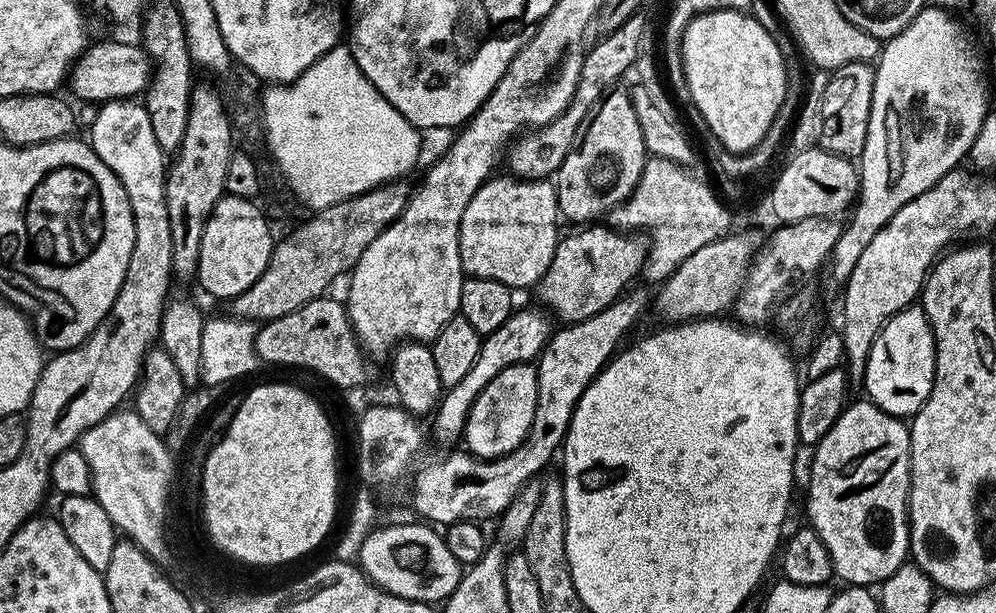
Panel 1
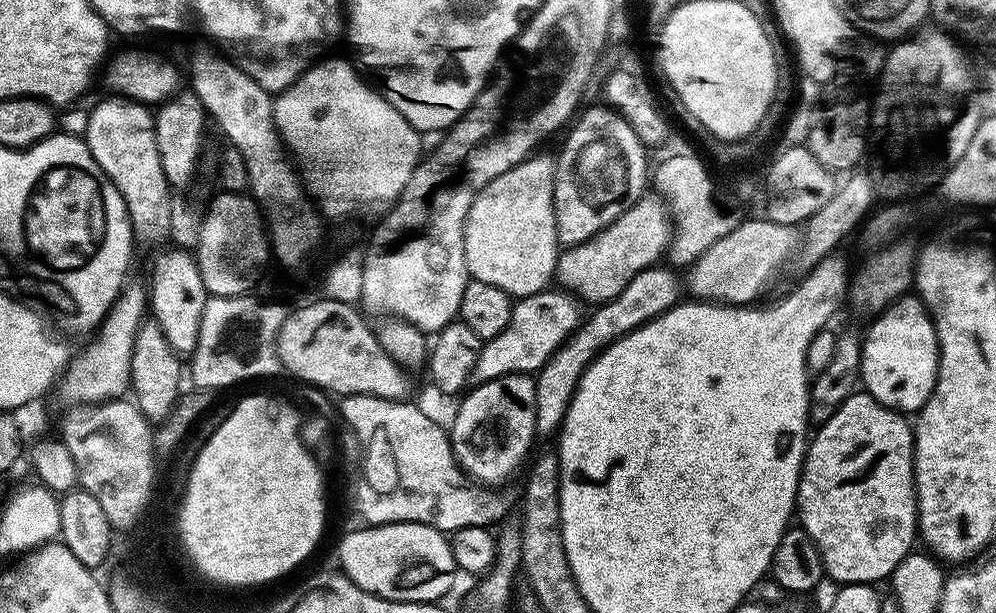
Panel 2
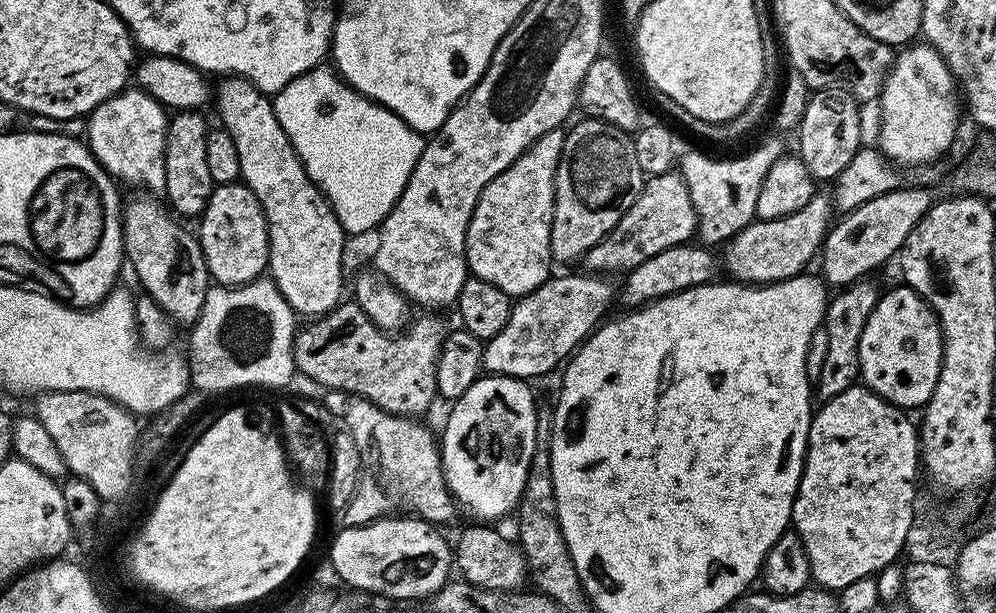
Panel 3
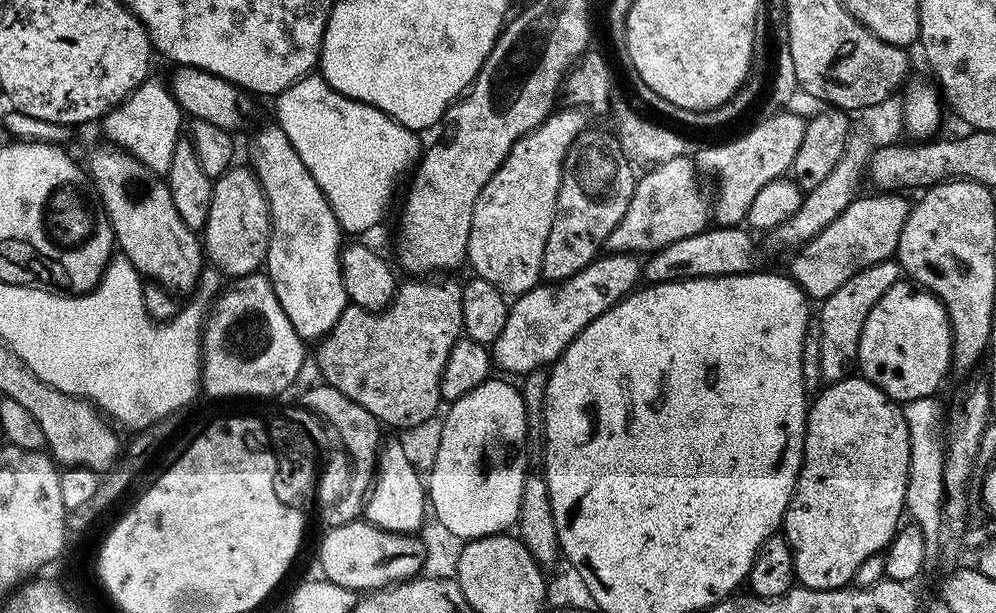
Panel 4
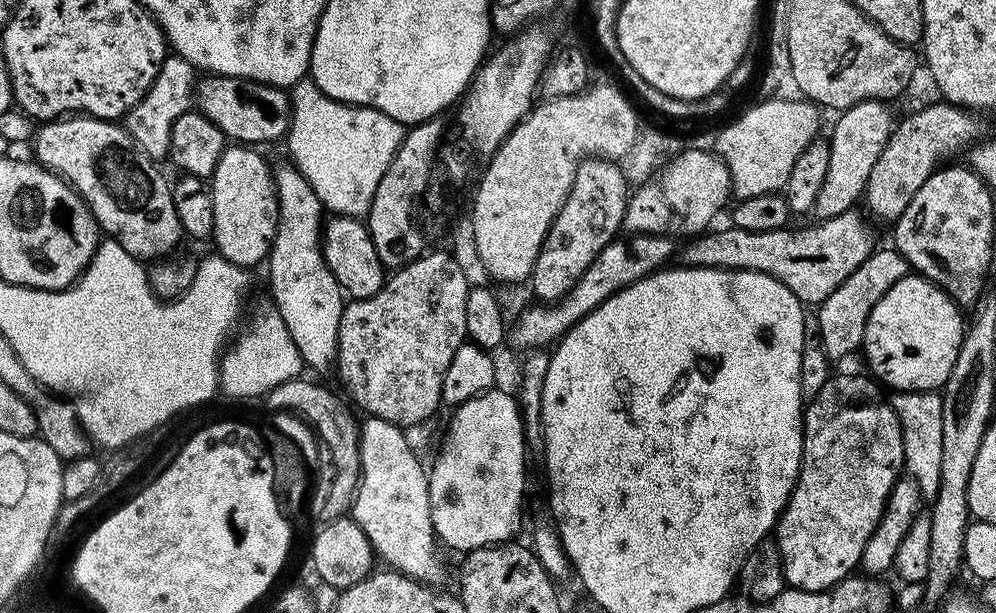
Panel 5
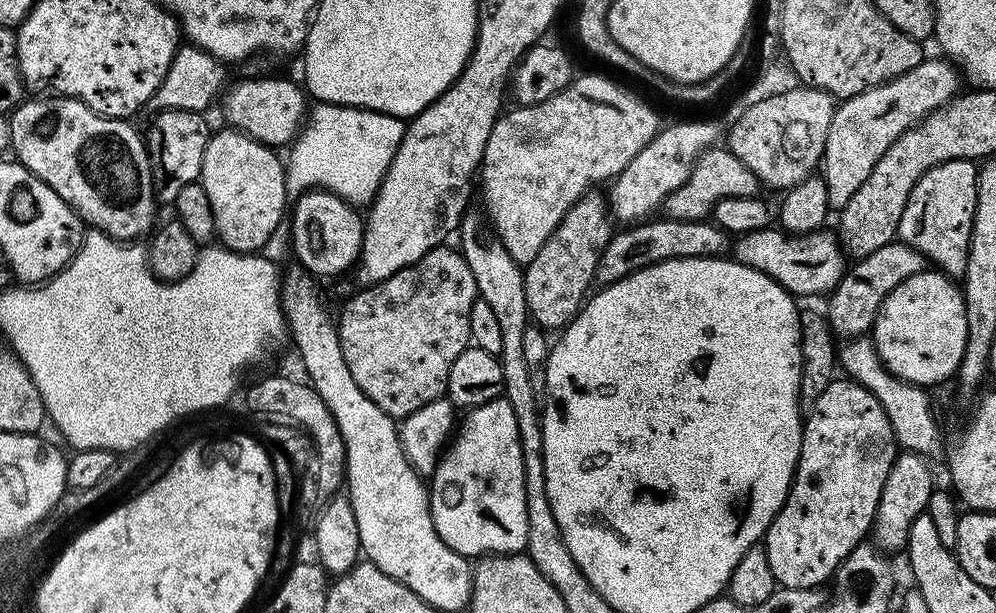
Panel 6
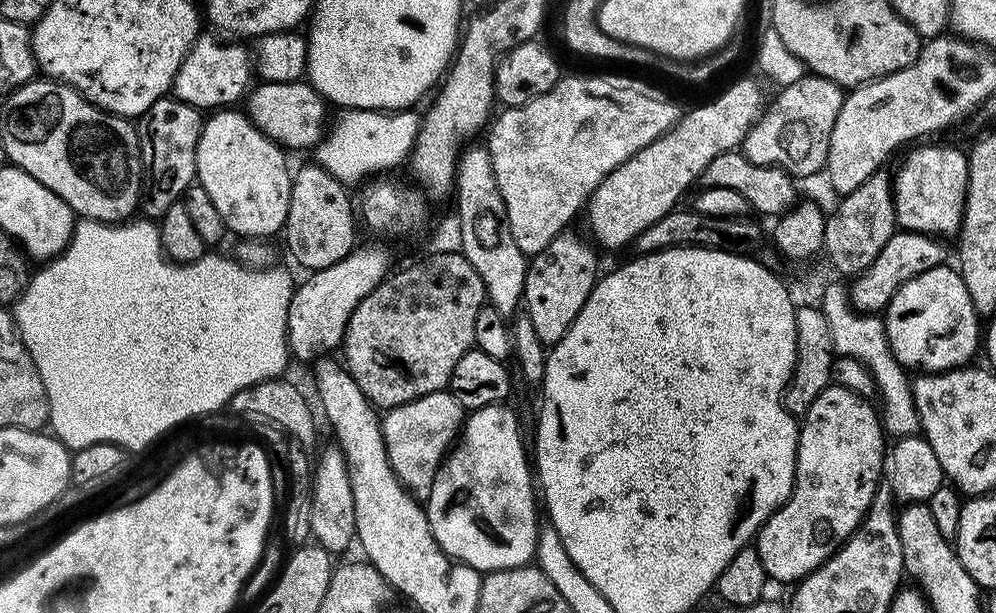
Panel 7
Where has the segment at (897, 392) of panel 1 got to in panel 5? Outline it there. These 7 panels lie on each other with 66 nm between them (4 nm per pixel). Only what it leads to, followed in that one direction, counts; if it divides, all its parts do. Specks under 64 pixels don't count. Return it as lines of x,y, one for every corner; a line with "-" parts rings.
909,274
894,282
894,286
878,298
878,306
870,310
870,318
866,318
862,356
868,359
867,371
881,385
884,383
896,392
943,389
962,346
966,320
960,315
960,305
925,276

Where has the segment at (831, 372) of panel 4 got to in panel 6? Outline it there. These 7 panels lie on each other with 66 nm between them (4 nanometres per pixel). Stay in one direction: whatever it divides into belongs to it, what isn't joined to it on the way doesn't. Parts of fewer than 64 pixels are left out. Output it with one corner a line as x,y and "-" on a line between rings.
899,242
882,246
882,250
874,250
874,254
859,257
845,271
844,276
837,282
836,288
832,289
827,297
829,300
826,315
828,325
831,326
833,333
840,338
851,338
871,333
878,310
884,299
890,294
890,290
894,290
894,286
906,282
906,278
925,271
925,268
924,255
908,244

